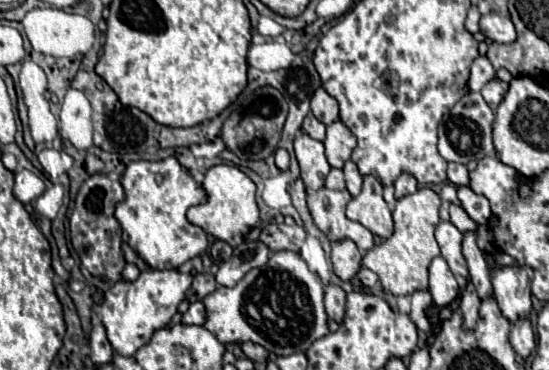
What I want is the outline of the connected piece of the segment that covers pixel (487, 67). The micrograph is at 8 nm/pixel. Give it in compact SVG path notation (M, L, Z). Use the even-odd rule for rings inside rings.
M478 56L474 62L472 62L472 68L470 68L470 80L468 80L468 86L472 92L480 92L482 86L490 80L496 78L496 70L494 66L490 64L490 60L486 56Z

